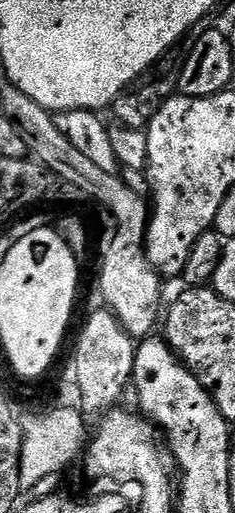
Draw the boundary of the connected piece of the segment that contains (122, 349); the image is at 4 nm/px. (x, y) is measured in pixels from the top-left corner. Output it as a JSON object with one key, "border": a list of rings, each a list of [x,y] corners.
{"border":[[[110,310],[95,312],[83,324],[83,333],[75,344],[73,363],[78,371],[77,386],[81,388],[82,411],[106,413],[120,403],[127,384],[132,383],[136,341],[119,325]]]}

